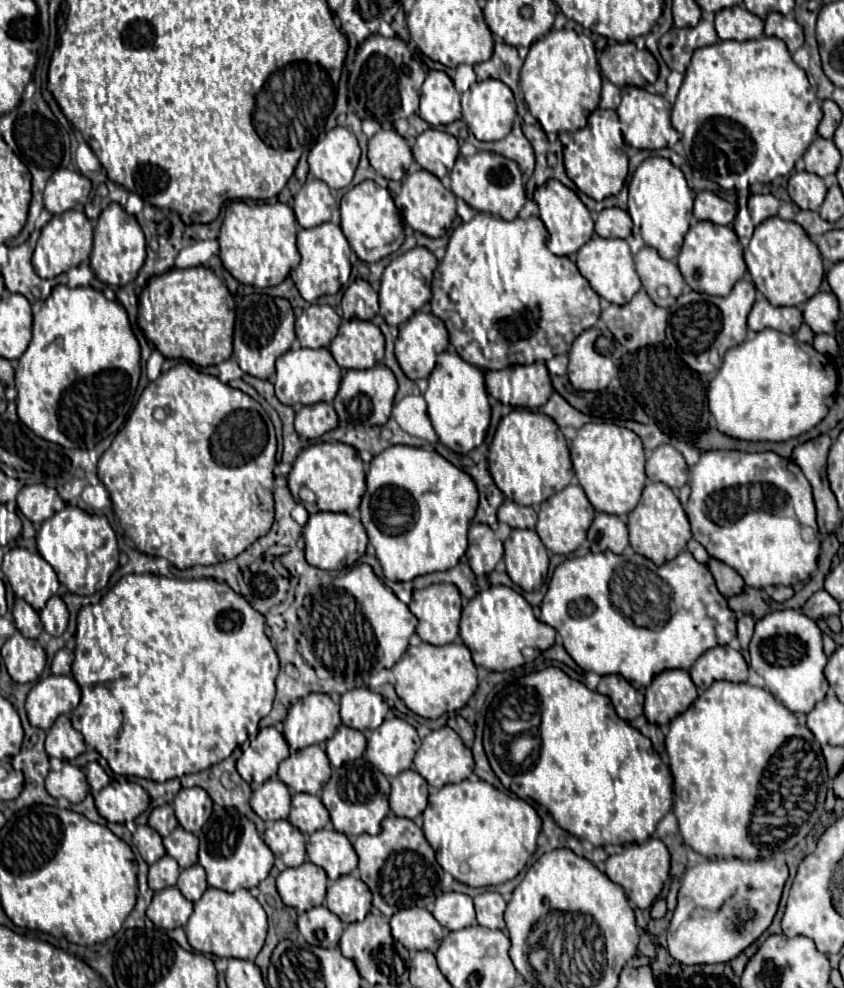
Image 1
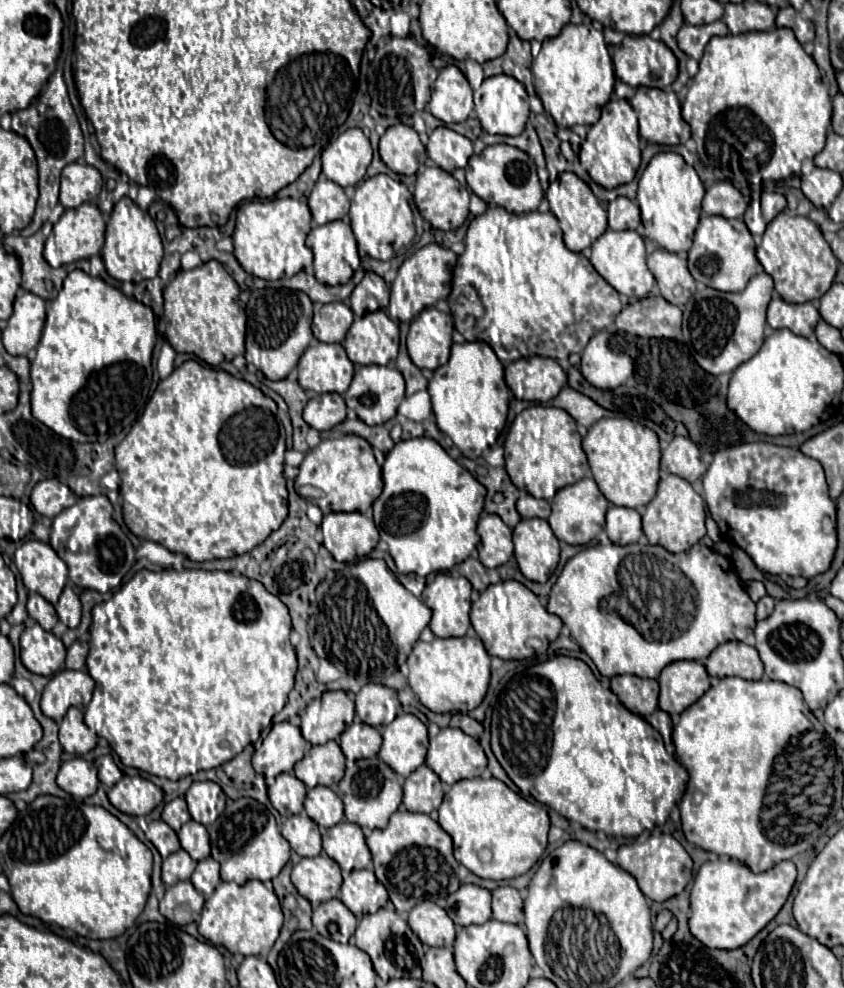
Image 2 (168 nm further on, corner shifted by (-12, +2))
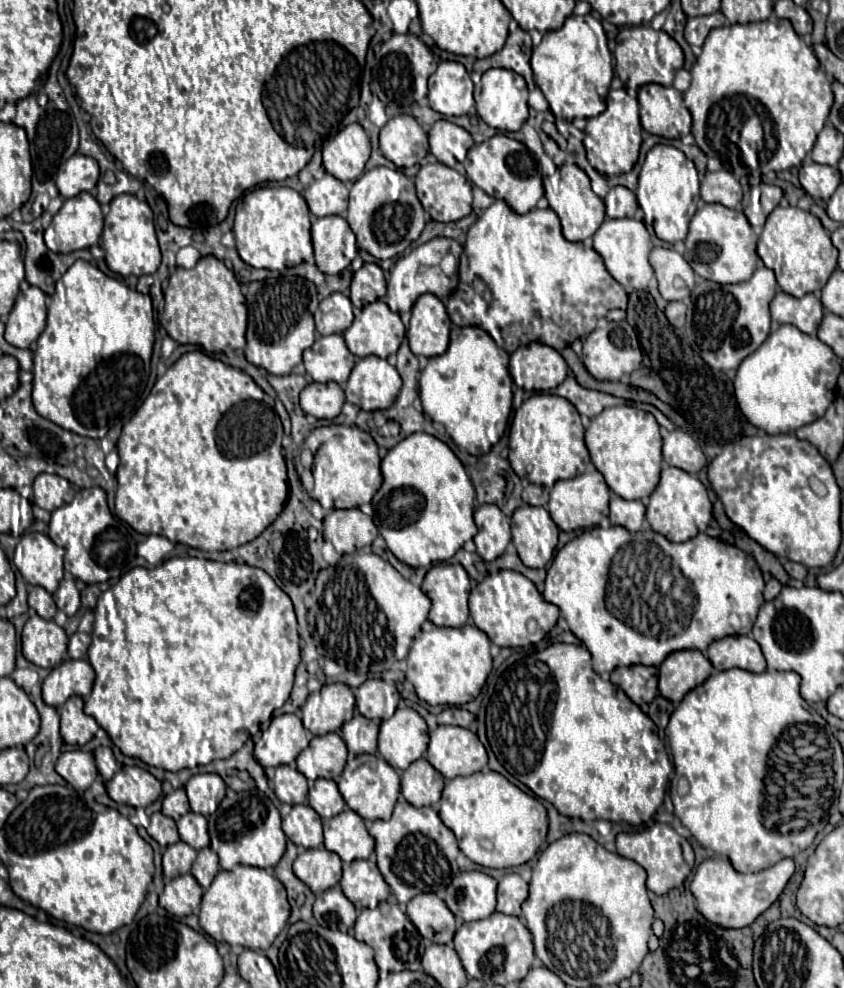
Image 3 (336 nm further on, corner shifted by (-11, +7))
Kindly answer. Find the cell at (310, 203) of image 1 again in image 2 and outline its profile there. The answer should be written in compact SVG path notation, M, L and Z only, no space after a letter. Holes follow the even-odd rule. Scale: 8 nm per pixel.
M318 180L308 196L308 206L316 224L340 220L348 214L350 198L345 189L332 180Z

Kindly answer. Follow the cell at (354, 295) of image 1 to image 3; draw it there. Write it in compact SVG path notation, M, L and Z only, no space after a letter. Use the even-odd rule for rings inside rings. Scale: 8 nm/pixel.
M365 263L355 271L351 281L351 301L355 307L365 307L377 299L385 297L385 277L379 265Z

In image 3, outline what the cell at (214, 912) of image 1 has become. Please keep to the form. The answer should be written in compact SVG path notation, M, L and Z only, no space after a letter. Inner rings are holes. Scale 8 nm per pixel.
M235 865L231 871L219 871L217 877L213 879L211 887L205 891L203 901L201 901L199 925L215 941L225 941L231 947L241 945L241 947L253 949L253 951L267 951L271 947L273 939L285 927L287 917L289 917L289 903L287 903L287 893L285 893L285 887L281 885L281 881L265 869Z

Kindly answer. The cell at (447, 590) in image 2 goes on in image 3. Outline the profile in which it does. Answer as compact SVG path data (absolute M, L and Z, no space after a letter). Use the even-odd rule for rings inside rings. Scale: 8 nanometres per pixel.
M439 563L425 575L421 591L431 599L429 619L437 627L461 627L469 617L469 575L461 565Z

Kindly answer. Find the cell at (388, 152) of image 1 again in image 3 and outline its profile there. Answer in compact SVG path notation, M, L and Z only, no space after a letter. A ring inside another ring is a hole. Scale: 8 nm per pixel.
M397 115L389 119L379 133L379 143L383 155L399 169L421 163L429 153L427 133L411 115Z

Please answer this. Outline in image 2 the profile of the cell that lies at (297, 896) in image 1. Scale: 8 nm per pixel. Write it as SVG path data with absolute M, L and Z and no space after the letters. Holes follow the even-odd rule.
M326 854L302 858L292 870L292 882L298 892L312 904L326 902L330 898L336 898L340 892L340 866Z

